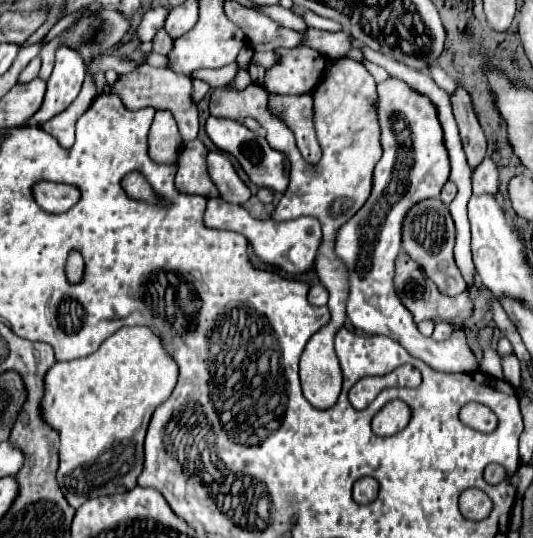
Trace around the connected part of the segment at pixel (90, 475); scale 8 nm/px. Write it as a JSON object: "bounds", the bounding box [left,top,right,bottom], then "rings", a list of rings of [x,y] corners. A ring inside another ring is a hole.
{"bounds":[42,327,176,509],"rings":[[[122,327],[92,355],[56,363],[46,373],[42,415],[60,431],[58,483],[74,509],[92,497],[136,487],[148,421],[176,381],[174,357],[148,327]]]}

